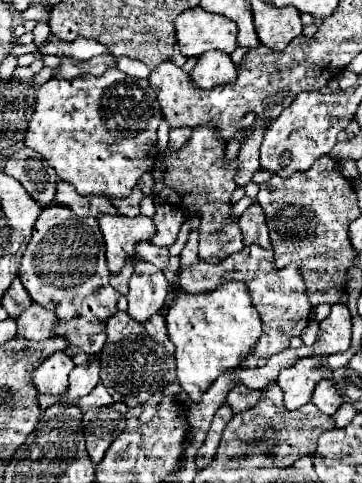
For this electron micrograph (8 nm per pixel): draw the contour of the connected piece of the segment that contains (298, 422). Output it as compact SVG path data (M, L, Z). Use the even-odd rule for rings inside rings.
M270 383L264 389L264 397L256 407L232 417L232 421L224 429L224 435L222 435L222 441L218 447L218 455L228 457L228 459L240 459L240 457L248 457L248 455L270 455L276 459L284 459L288 455L312 455L316 451L316 439L326 429L334 429L334 427L336 427L334 419L324 413L320 415L320 411L312 403L308 403L300 411L286 411L286 407L282 405L280 387L276 383ZM268 427L282 433L276 437L276 447L272 449L272 453L268 451L268 443L264 439L264 431Z

